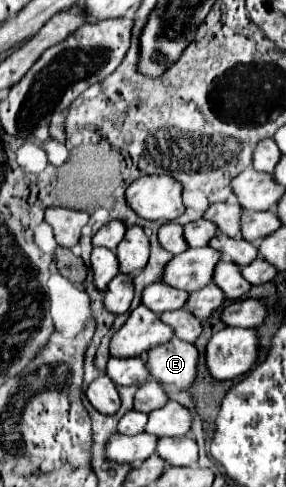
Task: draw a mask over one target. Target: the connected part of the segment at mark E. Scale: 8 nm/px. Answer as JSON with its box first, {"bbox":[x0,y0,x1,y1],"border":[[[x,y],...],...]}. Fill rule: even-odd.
{"bbox":[148,337,198,389],"border":[[[172,337],[168,343],[148,351],[148,369],[164,385],[190,389],[196,381],[198,351],[192,343]]]}

